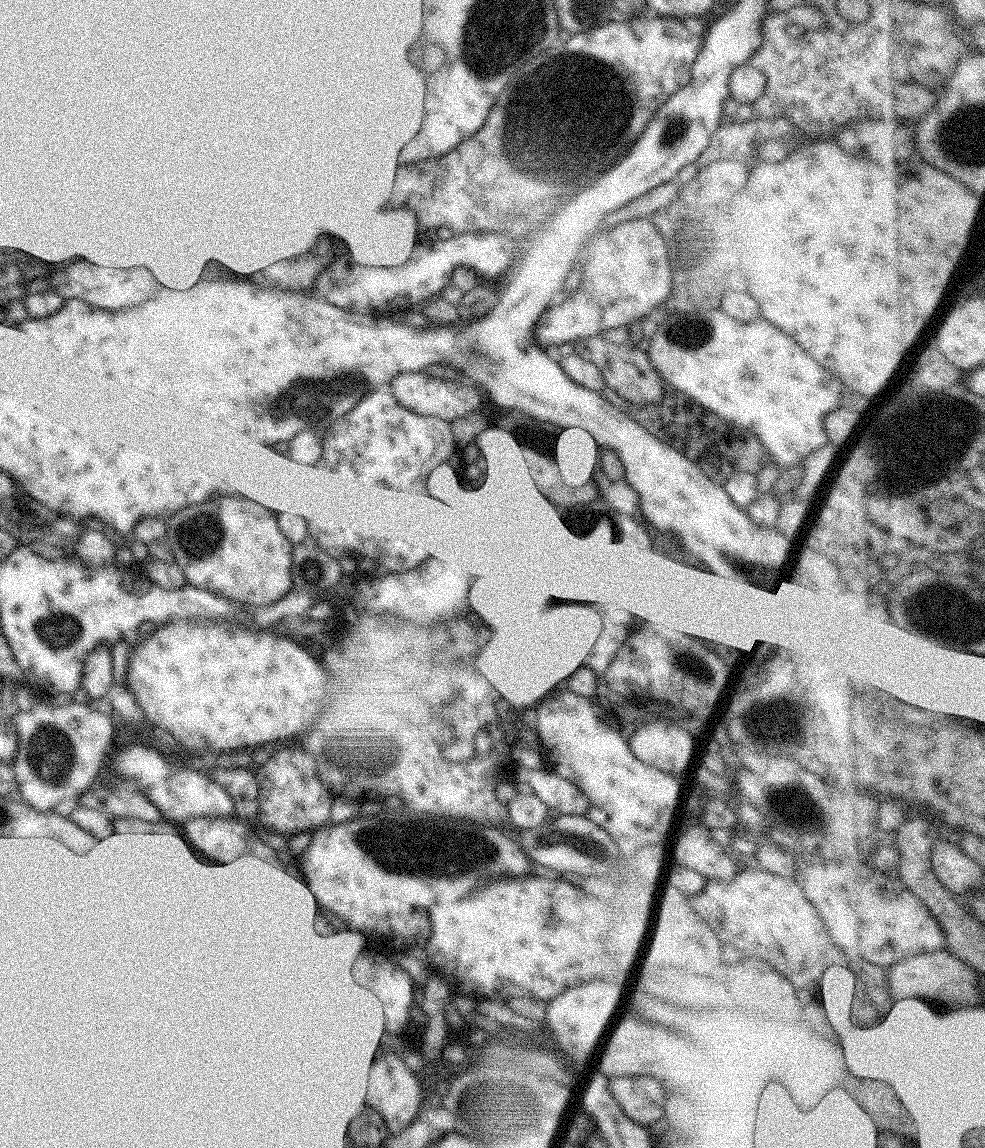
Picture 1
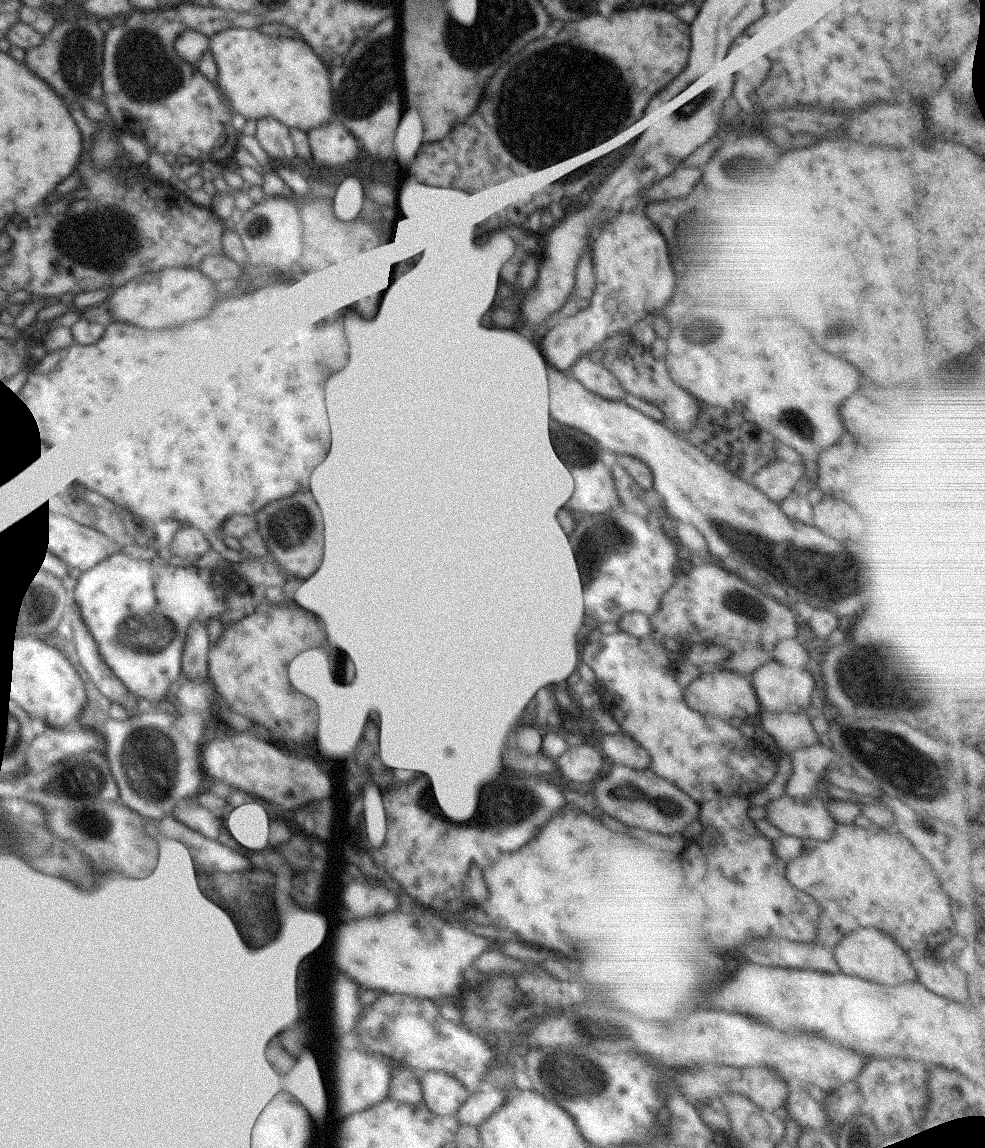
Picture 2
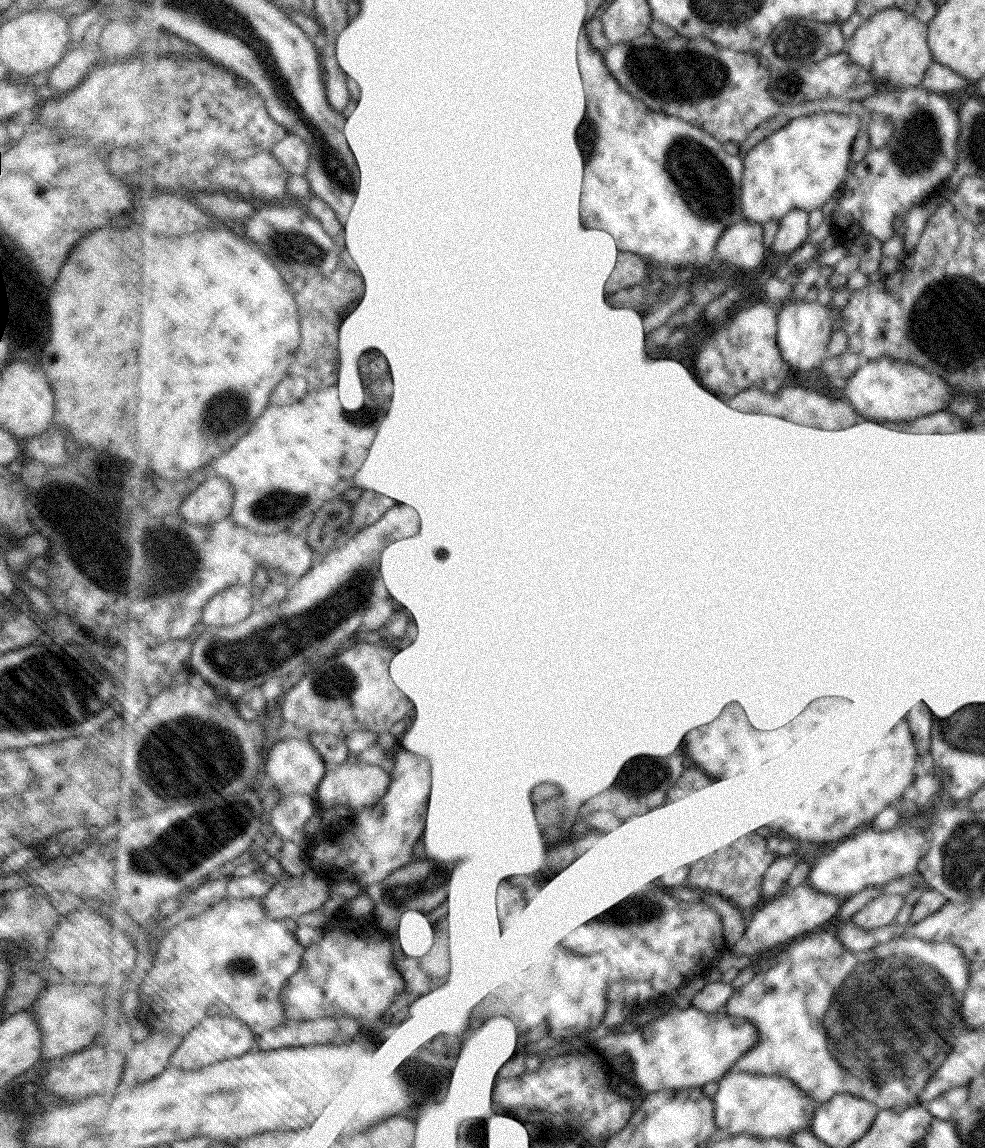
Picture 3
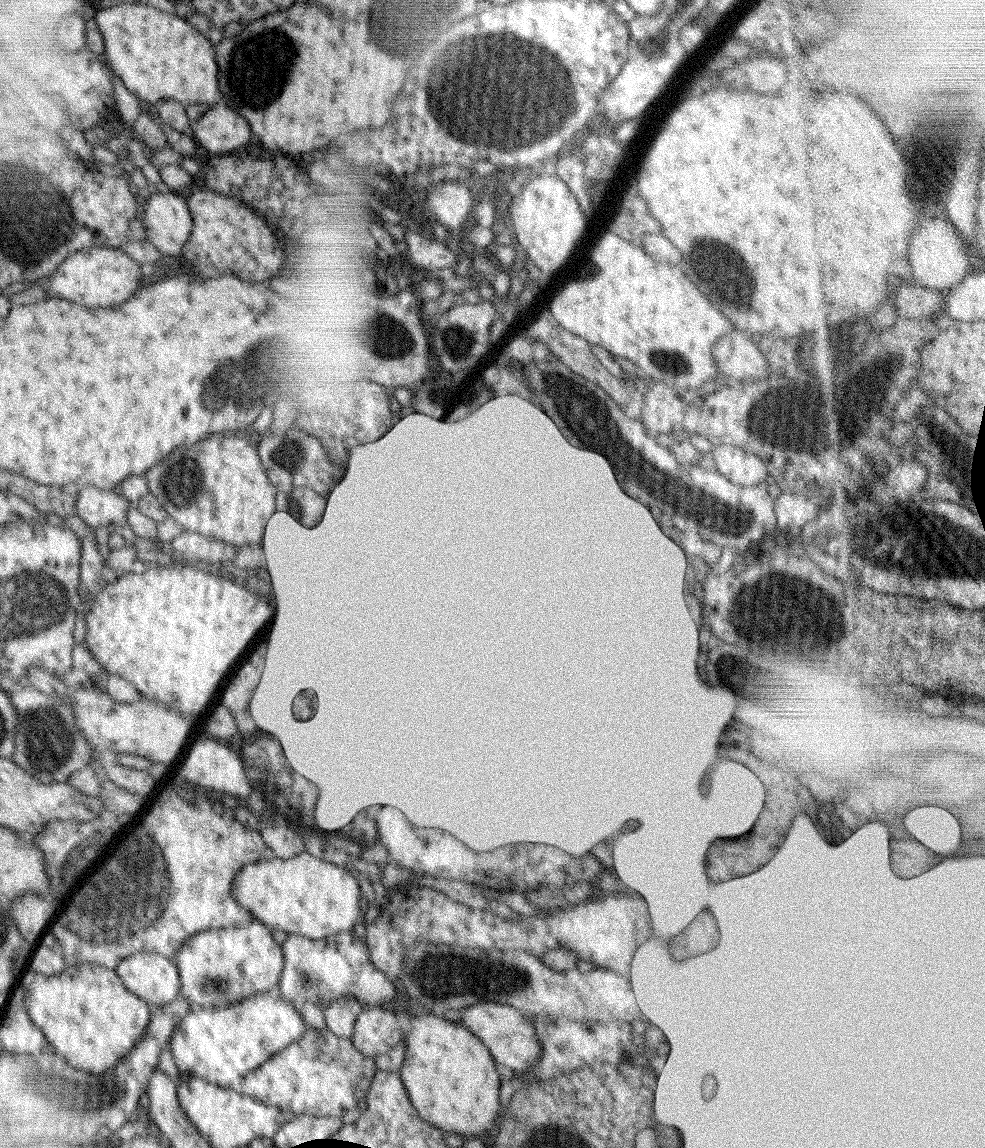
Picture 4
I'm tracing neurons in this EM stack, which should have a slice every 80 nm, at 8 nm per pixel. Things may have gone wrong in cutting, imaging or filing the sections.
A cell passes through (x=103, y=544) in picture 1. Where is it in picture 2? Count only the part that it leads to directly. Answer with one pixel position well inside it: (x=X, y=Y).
(x=188, y=544)

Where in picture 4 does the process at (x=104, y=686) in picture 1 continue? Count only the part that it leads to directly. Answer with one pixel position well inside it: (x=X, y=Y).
(x=92, y=580)

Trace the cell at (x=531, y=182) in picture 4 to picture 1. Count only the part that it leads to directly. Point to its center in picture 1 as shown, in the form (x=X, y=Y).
(x=628, y=274)

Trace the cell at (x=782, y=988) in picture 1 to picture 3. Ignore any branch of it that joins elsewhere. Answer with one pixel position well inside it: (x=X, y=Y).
(x=219, y=1038)

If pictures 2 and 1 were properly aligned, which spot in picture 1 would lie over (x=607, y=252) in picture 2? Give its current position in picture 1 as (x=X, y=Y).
(x=593, y=255)

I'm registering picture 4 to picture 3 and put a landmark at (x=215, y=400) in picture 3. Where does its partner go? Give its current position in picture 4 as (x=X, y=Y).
(x=736, y=250)

